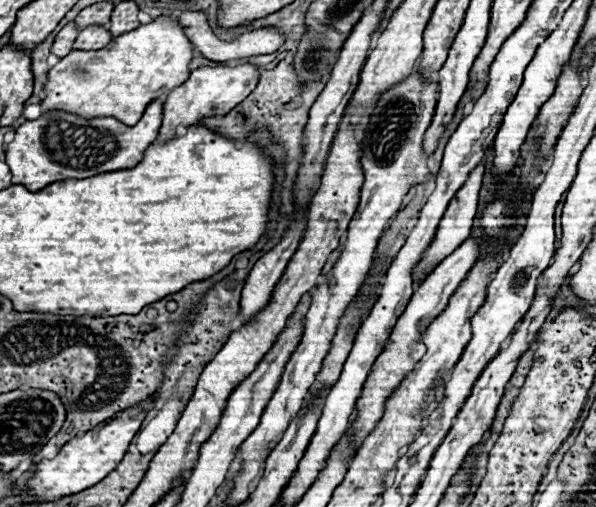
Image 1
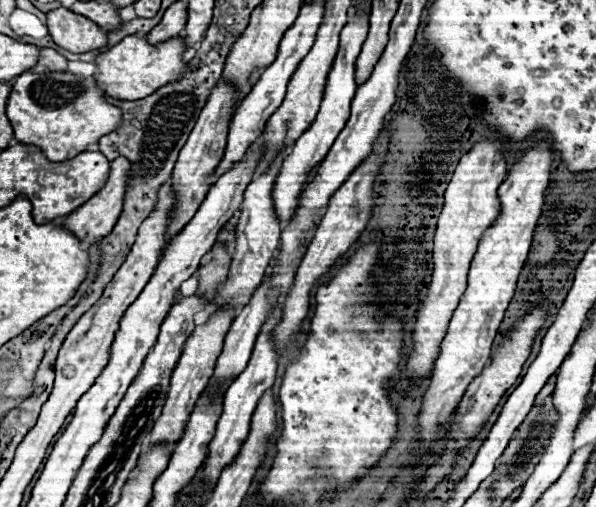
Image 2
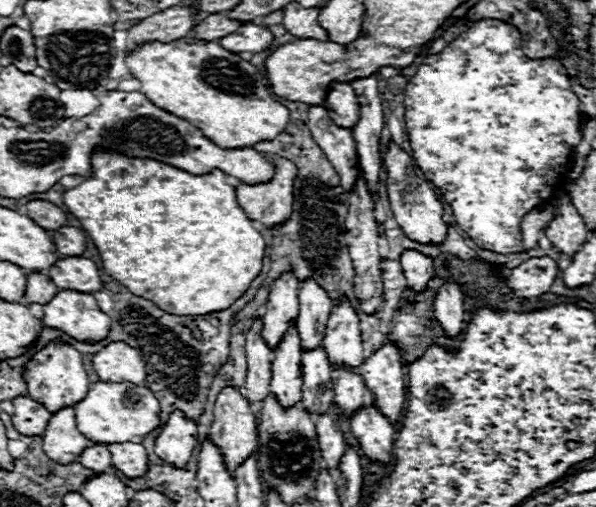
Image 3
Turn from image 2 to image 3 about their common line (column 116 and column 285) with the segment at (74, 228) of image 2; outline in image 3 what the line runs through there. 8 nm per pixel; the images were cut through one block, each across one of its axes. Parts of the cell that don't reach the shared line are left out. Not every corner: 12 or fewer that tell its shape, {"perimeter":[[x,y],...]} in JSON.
{"perimeter":[[272,154],[270,182],[238,182],[248,218],[266,228],[292,214],[296,166]]}

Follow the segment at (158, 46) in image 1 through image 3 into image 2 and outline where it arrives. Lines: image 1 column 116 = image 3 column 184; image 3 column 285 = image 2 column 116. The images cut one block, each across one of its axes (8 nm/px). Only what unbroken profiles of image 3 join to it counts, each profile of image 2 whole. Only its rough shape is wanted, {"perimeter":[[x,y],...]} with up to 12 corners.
{"perimeter":[[20,74],[14,138],[52,162],[122,124],[94,76]]}

